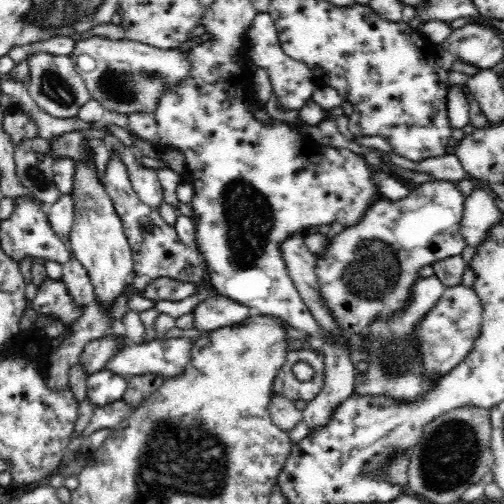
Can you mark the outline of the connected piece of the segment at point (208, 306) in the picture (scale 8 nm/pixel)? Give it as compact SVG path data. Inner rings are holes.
M208 292L205 300L192 310L196 330L213 331L250 318L248 307L224 296Z

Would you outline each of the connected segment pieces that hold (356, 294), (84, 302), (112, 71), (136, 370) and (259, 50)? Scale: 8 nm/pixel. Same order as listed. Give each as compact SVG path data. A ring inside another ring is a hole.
M436 179L425 182L400 200L385 198L372 202L358 224L346 226L342 233L331 238L329 248L322 255L316 255L315 274L321 298L342 329L353 336L362 336L376 318L400 314L412 302L411 289L422 278L419 272L424 266L449 256L462 255L467 247L460 230L464 200L466 197L460 193L456 181Z
M74 256L62 266L64 274L61 280L66 285L68 295L78 307L86 309L95 300L94 287L88 277L88 271Z
M84 35L76 40L74 50L70 59L80 76L84 79L86 88L92 99L97 100L108 112L119 112L120 114L132 114L134 112L152 112L158 106L160 96L164 90L170 90L174 84L186 80L190 76L190 59L186 52L177 49L161 49L128 39L109 40L106 38Z
M156 338L147 343L126 344L108 360L106 366L120 376L154 374L174 378L184 374L192 345L193 340L186 338Z
M257 13L247 32L248 55L254 66L263 68L269 76L280 110L300 110L318 88L319 81L313 76L308 65L290 58L281 47L279 33L270 13Z

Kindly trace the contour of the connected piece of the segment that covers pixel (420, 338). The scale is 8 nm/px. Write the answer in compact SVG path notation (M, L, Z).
M463 285L446 287L435 308L416 324L416 344L420 347L426 373L444 376L461 363L472 350L475 340L480 337L483 322L483 307L472 287Z

